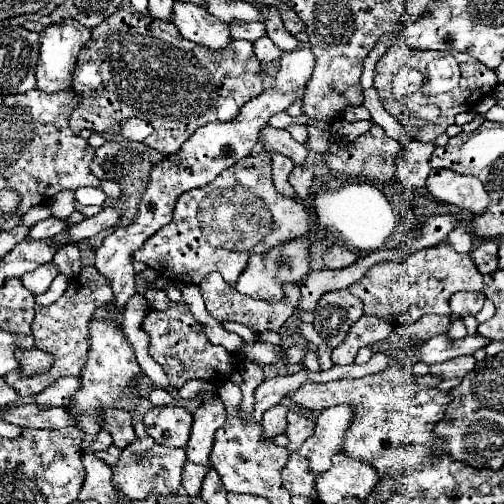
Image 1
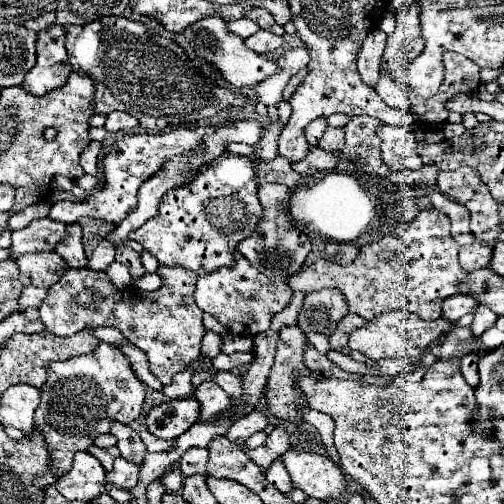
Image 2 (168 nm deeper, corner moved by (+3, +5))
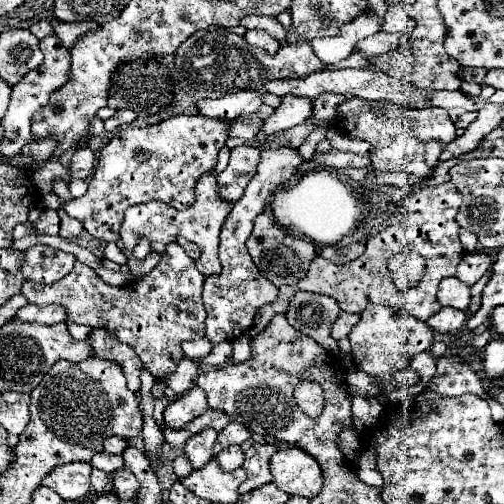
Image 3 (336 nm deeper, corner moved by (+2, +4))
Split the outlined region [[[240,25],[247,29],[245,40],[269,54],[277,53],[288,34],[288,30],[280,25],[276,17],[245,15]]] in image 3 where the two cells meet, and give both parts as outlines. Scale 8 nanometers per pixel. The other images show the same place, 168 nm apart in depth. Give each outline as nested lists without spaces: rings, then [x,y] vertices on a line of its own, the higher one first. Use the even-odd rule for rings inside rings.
[[[245,15],[244,18],[241,18],[240,25],[246,27],[247,30],[261,29],[266,31],[271,37],[278,39],[282,43],[285,42],[288,34],[288,30],[280,25],[276,17]]]
[[[261,29],[247,30],[247,33],[245,33],[245,40],[247,40],[249,44],[254,45],[254,47],[267,51],[269,54],[277,53],[277,50],[280,49],[283,44]]]

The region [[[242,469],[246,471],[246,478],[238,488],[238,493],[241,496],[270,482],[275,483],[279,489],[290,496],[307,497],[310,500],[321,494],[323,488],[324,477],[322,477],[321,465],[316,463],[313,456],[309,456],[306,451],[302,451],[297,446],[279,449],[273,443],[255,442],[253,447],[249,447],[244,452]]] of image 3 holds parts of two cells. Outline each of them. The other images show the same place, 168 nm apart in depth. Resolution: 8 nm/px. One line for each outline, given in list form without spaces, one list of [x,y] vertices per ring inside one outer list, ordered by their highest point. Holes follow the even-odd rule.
[[[263,441],[261,443],[255,442],[253,447],[249,447],[244,452],[242,469],[246,471],[246,478],[238,488],[238,493],[241,496],[253,491],[253,489],[258,489],[261,485],[272,482],[273,474],[270,470],[270,460],[277,450],[280,449],[276,444]]]
[[[296,447],[277,450],[270,460],[272,483],[290,496],[313,499],[323,488],[322,468],[313,456]]]

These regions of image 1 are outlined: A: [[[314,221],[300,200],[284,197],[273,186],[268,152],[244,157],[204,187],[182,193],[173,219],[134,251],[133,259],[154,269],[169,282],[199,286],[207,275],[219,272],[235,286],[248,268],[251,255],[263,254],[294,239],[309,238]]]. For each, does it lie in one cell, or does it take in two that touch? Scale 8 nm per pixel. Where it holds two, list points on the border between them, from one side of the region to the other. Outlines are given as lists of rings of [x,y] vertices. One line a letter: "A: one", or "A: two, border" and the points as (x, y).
A: one

